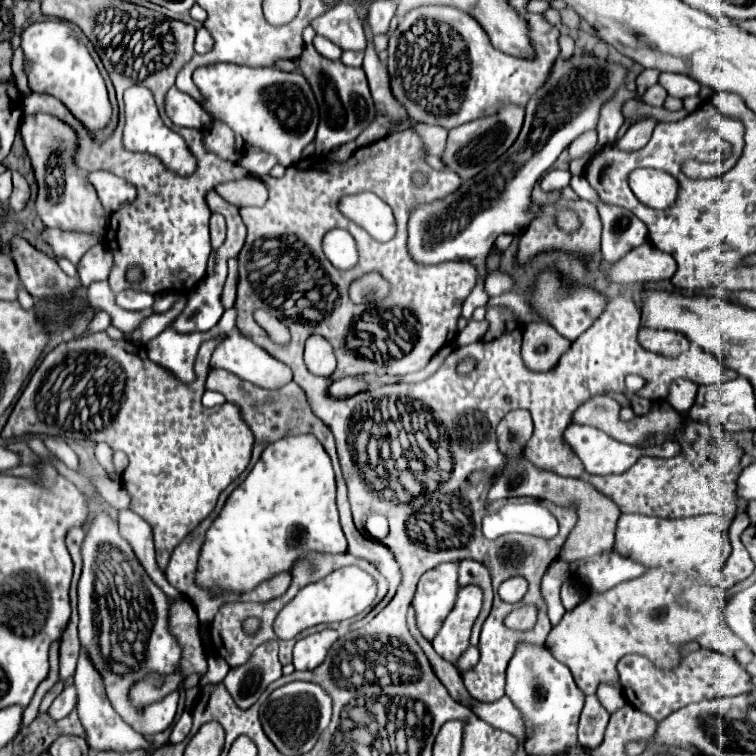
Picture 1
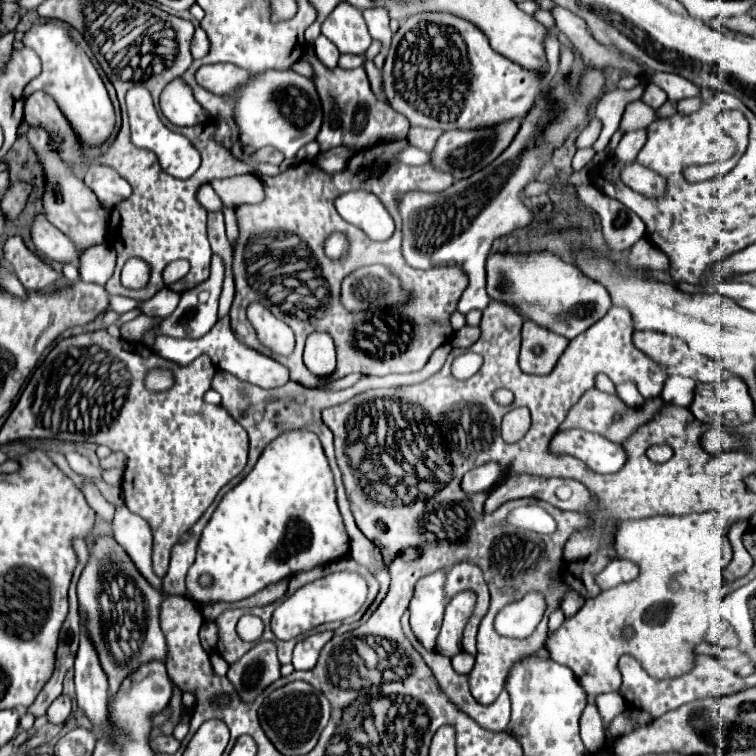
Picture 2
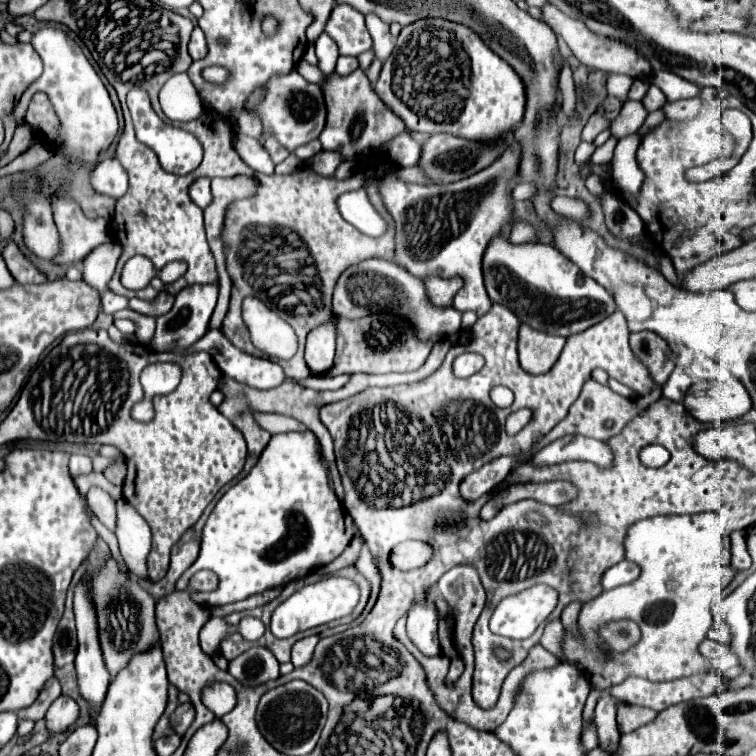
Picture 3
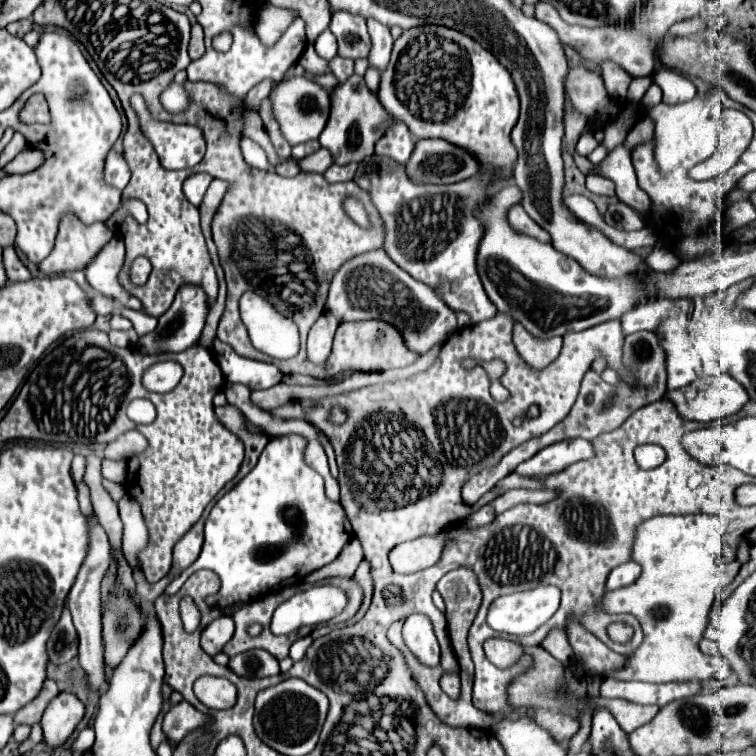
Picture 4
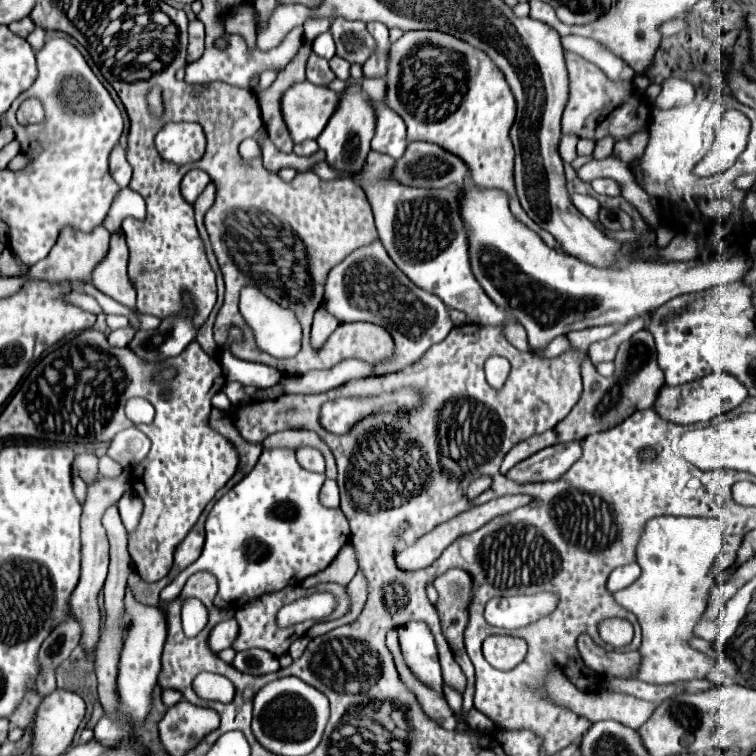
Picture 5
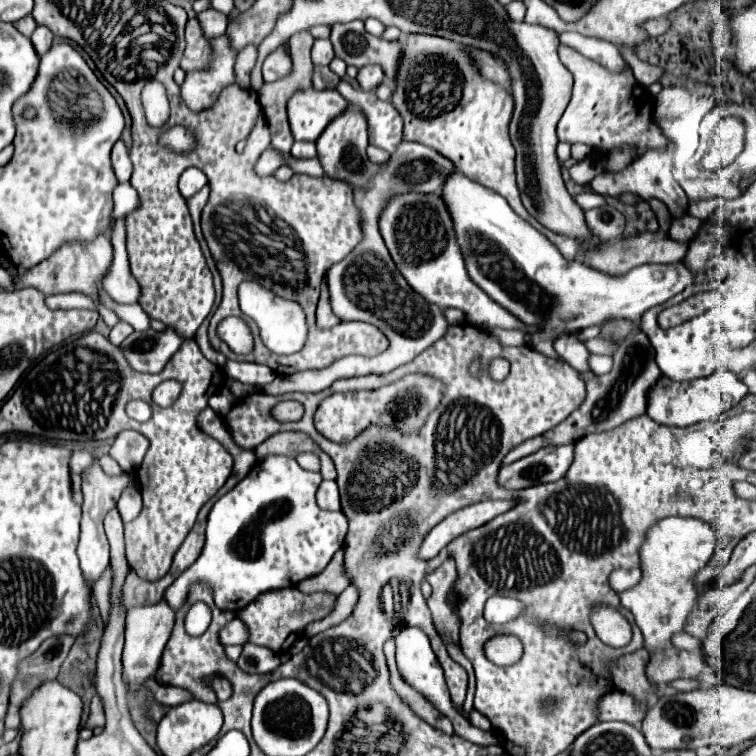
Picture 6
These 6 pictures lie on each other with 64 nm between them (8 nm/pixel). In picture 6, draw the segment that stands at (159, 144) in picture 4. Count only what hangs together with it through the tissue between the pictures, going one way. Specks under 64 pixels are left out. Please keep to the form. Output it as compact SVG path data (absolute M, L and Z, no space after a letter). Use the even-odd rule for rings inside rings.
M174 126L168 132L164 132L160 142L164 146L172 148L174 152L186 152L186 150L194 148L194 136L186 128L182 128L182 126Z

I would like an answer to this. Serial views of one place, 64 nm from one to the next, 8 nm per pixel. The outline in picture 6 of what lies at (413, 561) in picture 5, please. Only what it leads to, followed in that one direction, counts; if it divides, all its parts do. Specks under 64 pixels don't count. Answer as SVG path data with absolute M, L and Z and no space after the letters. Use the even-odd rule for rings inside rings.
M484 500L452 512L438 526L434 526L432 532L424 538L418 552L420 558L422 560L434 558L440 552L440 548L444 548L450 540L490 522L494 516L510 510L514 504L516 504L514 500Z

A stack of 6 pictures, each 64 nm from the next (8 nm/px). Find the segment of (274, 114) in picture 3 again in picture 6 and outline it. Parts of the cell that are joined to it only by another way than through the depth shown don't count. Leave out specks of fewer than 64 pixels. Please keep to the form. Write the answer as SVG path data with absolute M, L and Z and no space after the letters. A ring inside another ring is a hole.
M298 90L288 102L288 120L294 140L316 142L324 128L346 112L348 106L338 90Z

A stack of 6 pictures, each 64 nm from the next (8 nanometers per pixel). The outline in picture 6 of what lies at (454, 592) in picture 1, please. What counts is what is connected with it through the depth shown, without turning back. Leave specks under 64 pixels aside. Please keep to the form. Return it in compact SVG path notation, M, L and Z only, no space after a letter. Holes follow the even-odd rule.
M402 628L402 632L396 636L396 664L398 664L398 672L402 676L402 680L406 684L410 684L416 692L420 692L440 714L448 716L450 722L454 724L454 732L474 744L498 744L498 738L494 732L484 732L480 728L474 728L468 720L464 720L460 716L460 712L452 706L452 702L448 700L448 686L444 680L444 672L440 662L436 660L436 654L430 648L430 640L428 636L424 636L424 632L420 632L420 628Z

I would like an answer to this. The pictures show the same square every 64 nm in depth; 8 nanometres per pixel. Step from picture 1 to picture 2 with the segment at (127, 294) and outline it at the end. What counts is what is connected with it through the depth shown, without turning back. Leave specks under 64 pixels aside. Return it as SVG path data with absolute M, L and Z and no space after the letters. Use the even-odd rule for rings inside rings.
M110 296L110 310L114 312L126 312L126 310L134 310L138 304L138 300L126 298L126 296Z

